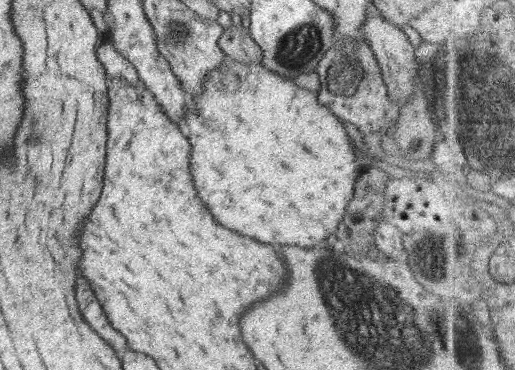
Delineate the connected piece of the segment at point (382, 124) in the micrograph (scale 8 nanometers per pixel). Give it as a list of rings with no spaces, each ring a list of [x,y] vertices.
[[[360,40],[353,45],[356,48],[356,58],[360,62],[360,67],[364,75],[362,75],[362,81],[360,81],[360,85],[358,85],[358,89],[352,97],[334,96],[327,88],[327,71],[332,63],[337,62],[338,58],[340,58],[340,49],[337,47],[339,45],[334,46],[324,54],[324,57],[320,60],[320,64],[315,68],[315,73],[320,83],[320,89],[316,93],[318,102],[330,108],[334,116],[338,117],[338,119],[355,125],[363,136],[368,136],[368,134],[375,132],[384,133],[390,125],[397,123],[399,112],[396,109],[396,105],[392,105],[390,102],[391,99],[388,97],[387,82],[381,74],[381,69],[373,52],[370,50],[369,44],[364,40]]]

